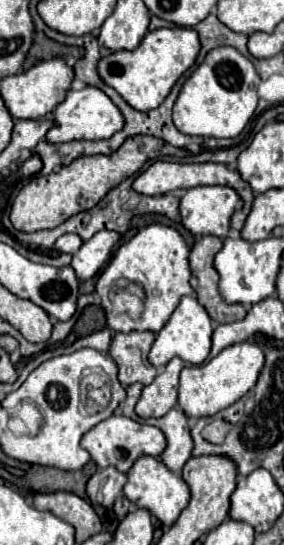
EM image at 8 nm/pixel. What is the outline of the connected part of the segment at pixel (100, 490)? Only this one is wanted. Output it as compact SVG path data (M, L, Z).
M114 466L98 470L86 484L86 494L92 504L100 504L104 508L112 508L114 500L122 494L126 484L126 474L118 472Z

